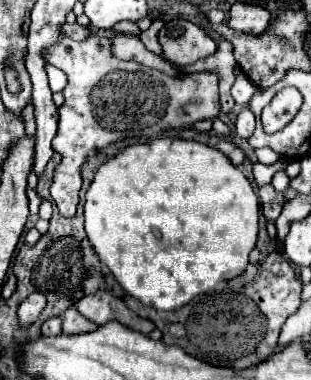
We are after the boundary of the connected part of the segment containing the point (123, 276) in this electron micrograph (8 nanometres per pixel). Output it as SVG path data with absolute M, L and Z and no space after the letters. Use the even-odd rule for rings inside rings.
M158 138L158 140L152 140L152 142L134 144L134 146L124 148L120 154L116 154L114 158L104 162L96 170L96 176L94 176L94 180L92 180L92 184L86 192L84 228L86 228L88 240L92 242L100 262L110 268L110 272L114 274L114 278L118 280L118 284L122 286L122 290L126 294L140 300L144 306L152 306L156 310L170 310L172 312L172 310L178 310L184 304L188 304L194 296L214 290L218 282L232 280L232 278L244 274L244 270L248 266L248 256L250 256L252 248L256 246L256 238L258 238L258 210L260 210L258 208L258 196L254 194L248 178L220 150L210 148L206 144L200 144L200 142L192 142L192 140Z

